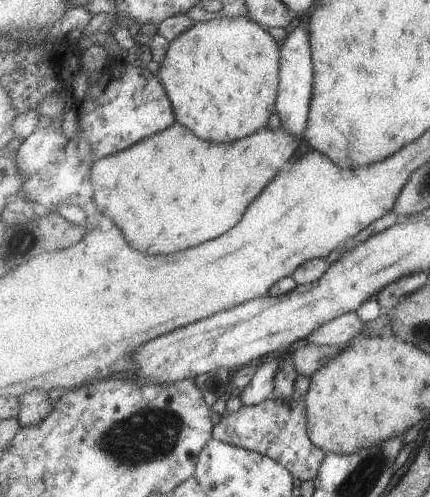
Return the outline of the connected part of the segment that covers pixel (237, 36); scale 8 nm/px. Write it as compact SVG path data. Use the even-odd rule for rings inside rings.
M249 16L223 17L216 18L207 22L196 22L188 31L185 31L179 38L170 43L167 56L159 65L158 77L161 79L163 86L166 87L171 104L174 106L176 120L189 127L195 135L203 140L215 144L227 144L238 141L246 136L256 133L260 128L267 126L271 111L275 110L278 97L278 88L280 83L280 49L275 40L263 25L255 22Z

